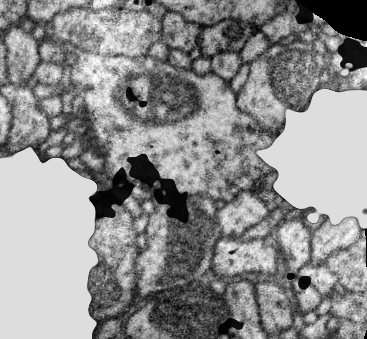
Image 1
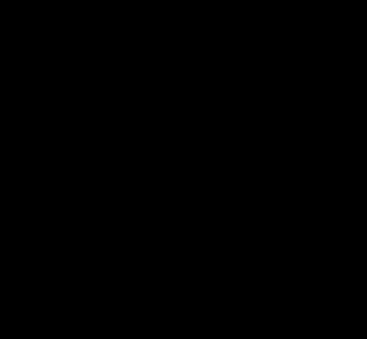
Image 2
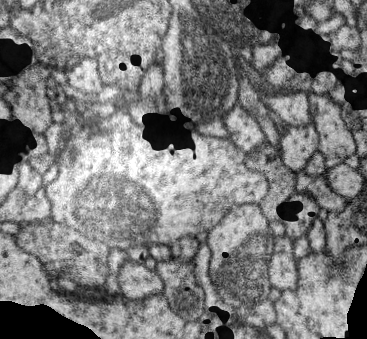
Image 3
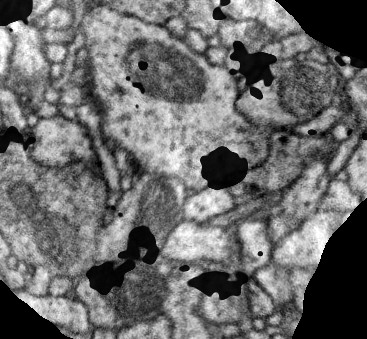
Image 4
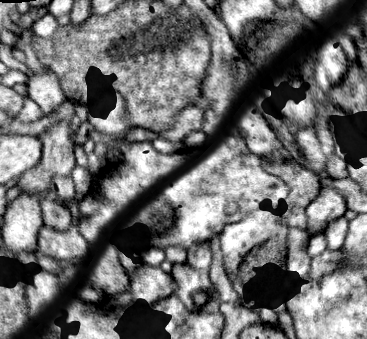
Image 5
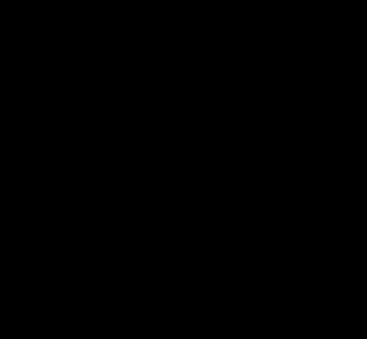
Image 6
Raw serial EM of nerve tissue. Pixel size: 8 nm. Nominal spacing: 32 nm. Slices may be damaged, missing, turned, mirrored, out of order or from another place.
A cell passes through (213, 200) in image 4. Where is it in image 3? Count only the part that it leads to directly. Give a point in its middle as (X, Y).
(245, 132)

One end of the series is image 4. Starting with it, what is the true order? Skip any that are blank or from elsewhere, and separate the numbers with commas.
4, 1, 5, 3

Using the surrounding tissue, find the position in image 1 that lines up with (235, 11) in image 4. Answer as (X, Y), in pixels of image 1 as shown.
(207, 17)

